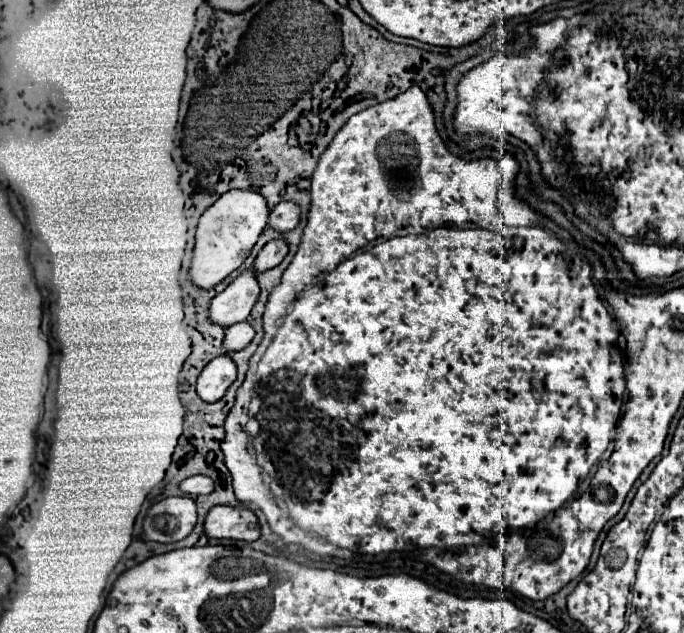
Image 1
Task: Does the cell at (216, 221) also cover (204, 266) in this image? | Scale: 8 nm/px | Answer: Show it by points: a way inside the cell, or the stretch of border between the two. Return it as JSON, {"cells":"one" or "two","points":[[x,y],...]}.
{"cells":"one","points":[[205,264]]}

